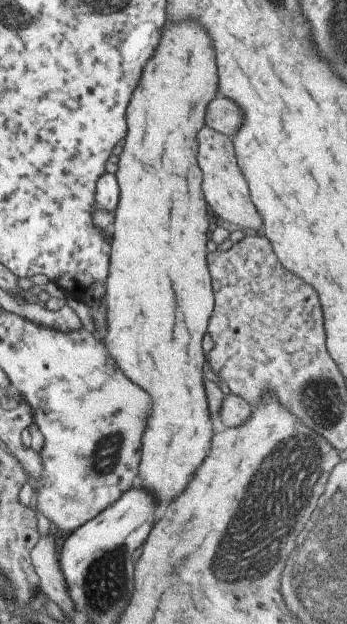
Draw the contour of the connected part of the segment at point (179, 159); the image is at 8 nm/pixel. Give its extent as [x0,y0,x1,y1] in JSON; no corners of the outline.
[103,23,217,503]

